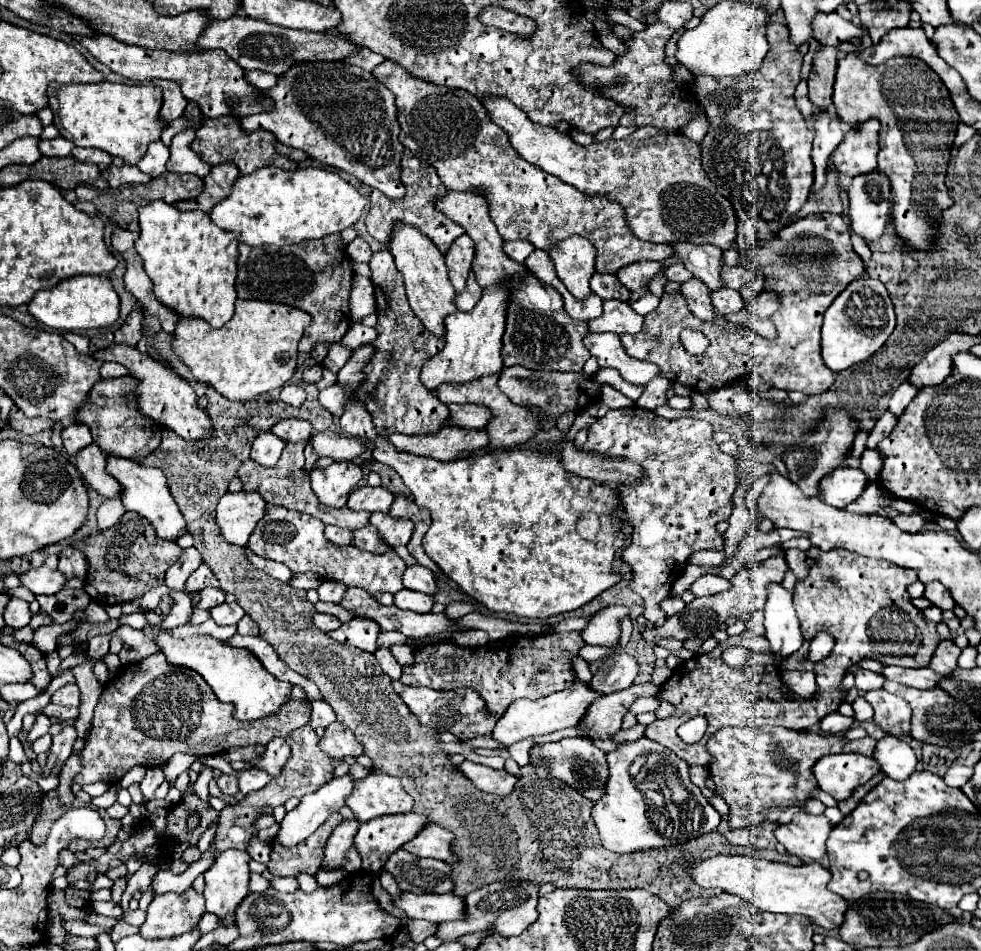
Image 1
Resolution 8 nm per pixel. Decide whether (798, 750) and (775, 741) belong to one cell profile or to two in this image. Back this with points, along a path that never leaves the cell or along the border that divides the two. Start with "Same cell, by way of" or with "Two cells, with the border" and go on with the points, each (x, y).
Same cell, by way of (789, 736)

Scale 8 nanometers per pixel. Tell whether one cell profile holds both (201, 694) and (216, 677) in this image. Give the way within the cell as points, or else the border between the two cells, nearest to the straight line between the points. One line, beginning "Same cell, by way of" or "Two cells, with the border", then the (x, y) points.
Two cells, with the border (188, 668), (195, 670), (204, 677), (206, 684), (210, 686), (212, 692), (214, 692), (216, 698), (221, 703), (230, 704)

